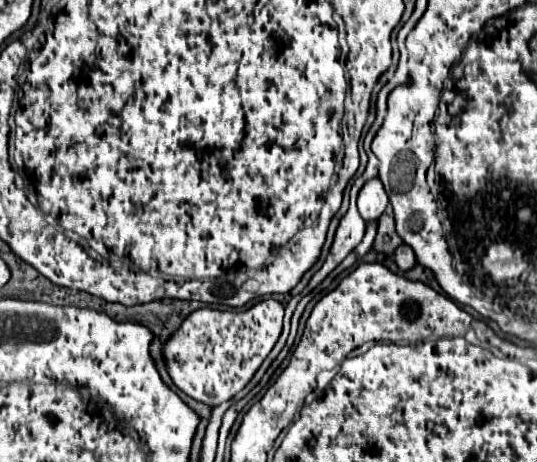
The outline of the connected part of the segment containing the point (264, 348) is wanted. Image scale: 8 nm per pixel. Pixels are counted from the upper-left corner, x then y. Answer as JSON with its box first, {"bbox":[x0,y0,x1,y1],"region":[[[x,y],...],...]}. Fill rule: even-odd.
{"bbox":[165,298,283,406],"region":[[[267,298],[243,312],[221,312],[213,308],[195,310],[165,344],[167,370],[179,390],[207,406],[231,400],[247,386],[261,362],[281,336],[283,304]]]}

